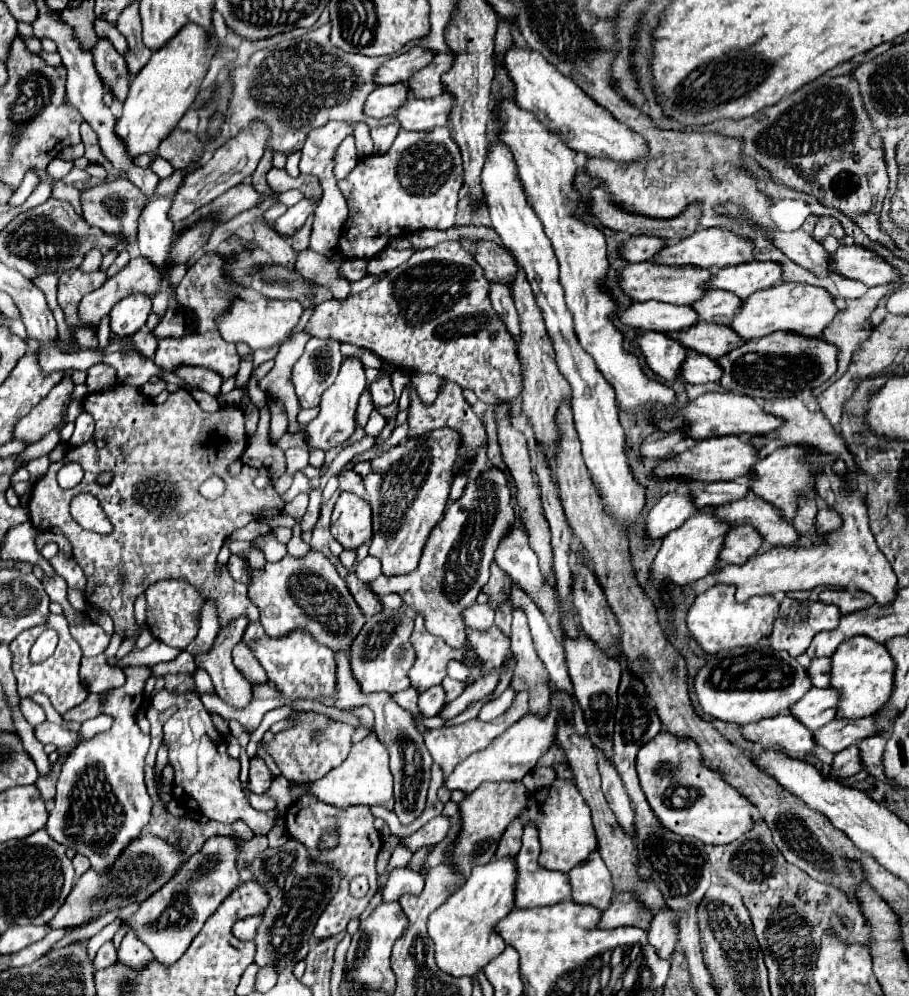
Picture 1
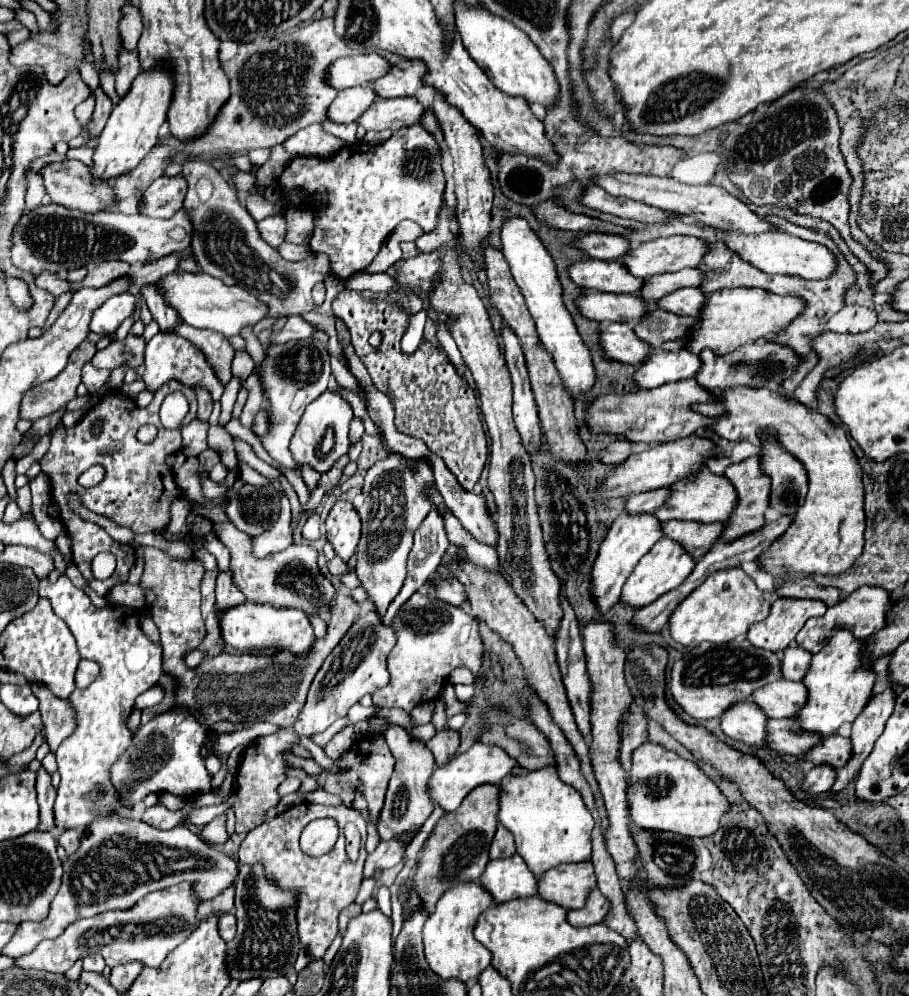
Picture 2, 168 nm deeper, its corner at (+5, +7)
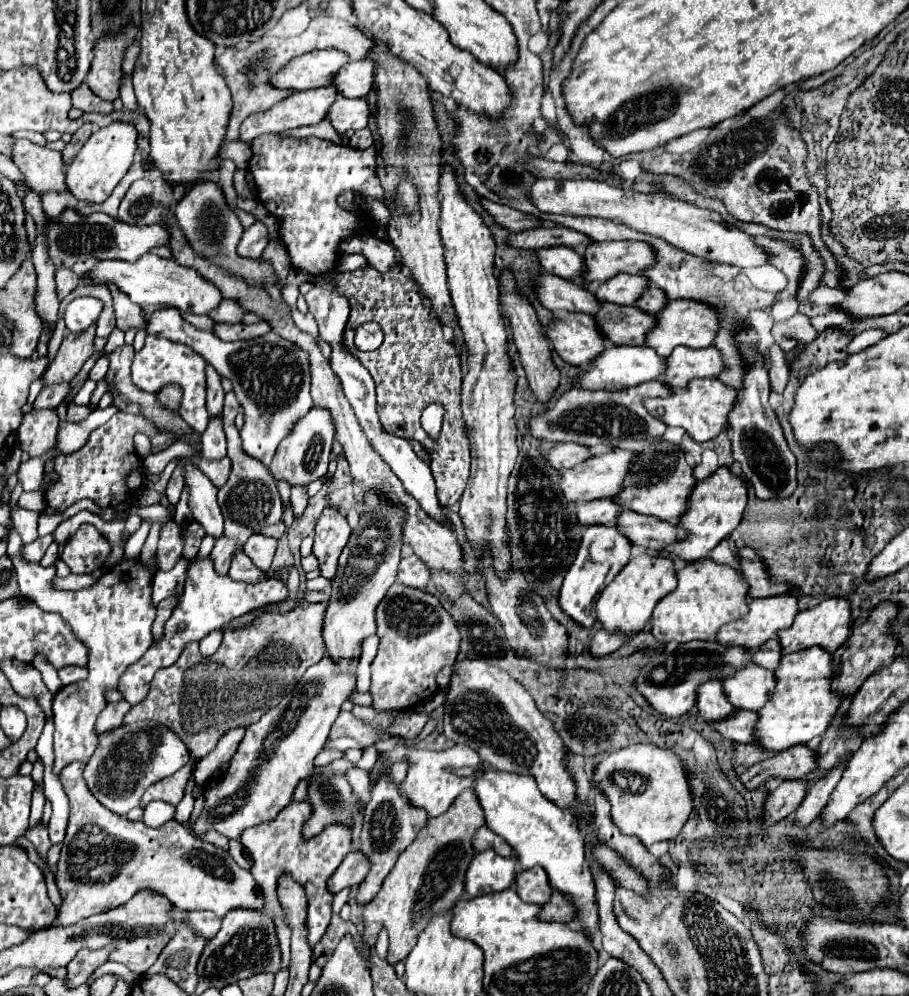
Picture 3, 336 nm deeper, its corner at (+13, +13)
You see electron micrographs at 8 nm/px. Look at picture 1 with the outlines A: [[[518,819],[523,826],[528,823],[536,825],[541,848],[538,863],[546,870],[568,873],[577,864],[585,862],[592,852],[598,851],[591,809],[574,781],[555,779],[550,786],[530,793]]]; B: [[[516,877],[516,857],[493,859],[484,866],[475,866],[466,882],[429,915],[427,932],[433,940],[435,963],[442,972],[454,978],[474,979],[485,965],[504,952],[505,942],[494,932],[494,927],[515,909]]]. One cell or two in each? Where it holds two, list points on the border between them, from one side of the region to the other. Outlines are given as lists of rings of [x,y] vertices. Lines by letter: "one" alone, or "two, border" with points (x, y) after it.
A: one
B: one

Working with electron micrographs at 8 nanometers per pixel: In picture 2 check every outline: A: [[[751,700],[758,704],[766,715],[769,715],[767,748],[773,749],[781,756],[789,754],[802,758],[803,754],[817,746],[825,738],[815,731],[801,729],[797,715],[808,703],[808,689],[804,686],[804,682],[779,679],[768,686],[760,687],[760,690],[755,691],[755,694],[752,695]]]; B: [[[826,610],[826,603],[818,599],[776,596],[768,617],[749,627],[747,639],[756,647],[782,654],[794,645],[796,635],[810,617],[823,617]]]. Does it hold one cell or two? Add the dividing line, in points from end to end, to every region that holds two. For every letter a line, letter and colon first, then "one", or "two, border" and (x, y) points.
A: two, border (796, 716), (782, 717), (769, 718)
B: one

